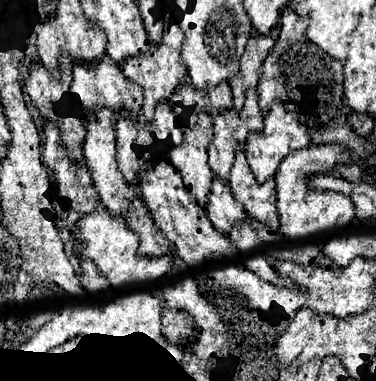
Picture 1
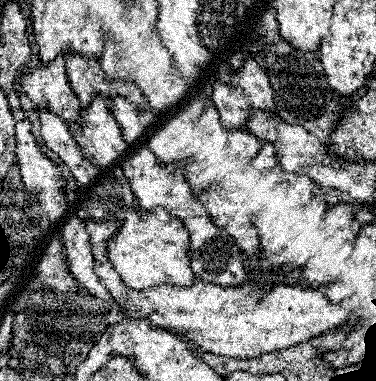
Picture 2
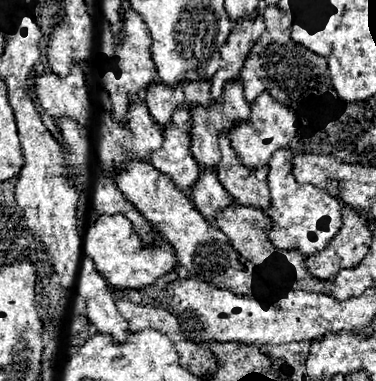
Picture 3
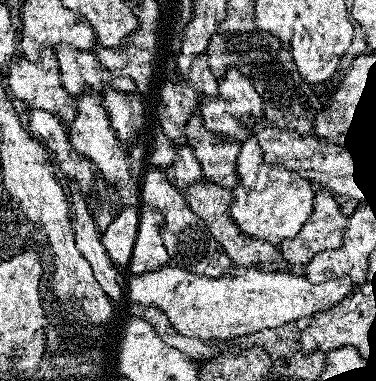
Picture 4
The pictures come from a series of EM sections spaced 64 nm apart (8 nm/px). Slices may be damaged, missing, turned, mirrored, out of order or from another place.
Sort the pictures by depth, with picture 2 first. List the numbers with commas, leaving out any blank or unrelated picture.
2, 4, 3, 1

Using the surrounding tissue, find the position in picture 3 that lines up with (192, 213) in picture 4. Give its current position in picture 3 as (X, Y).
(211, 228)

